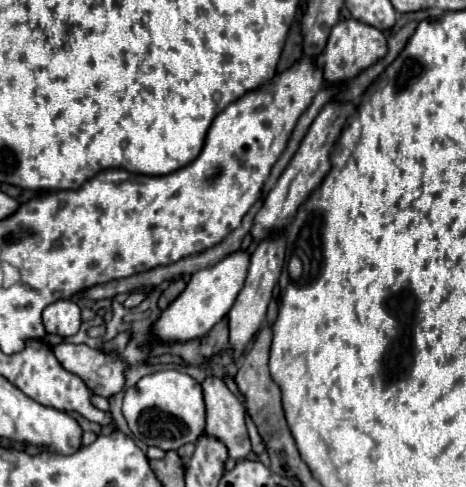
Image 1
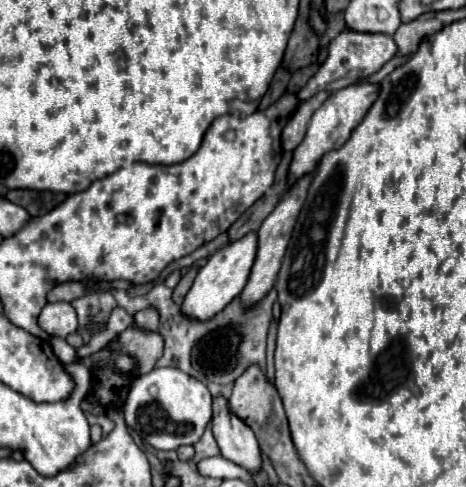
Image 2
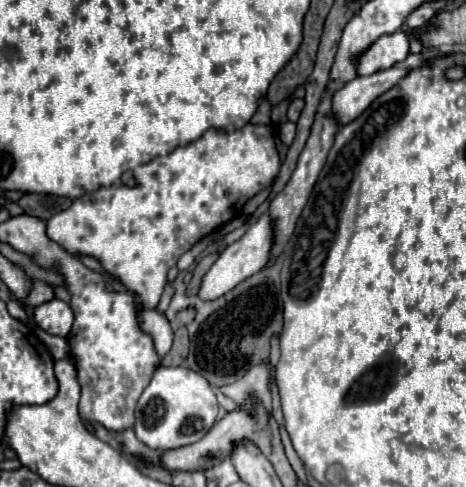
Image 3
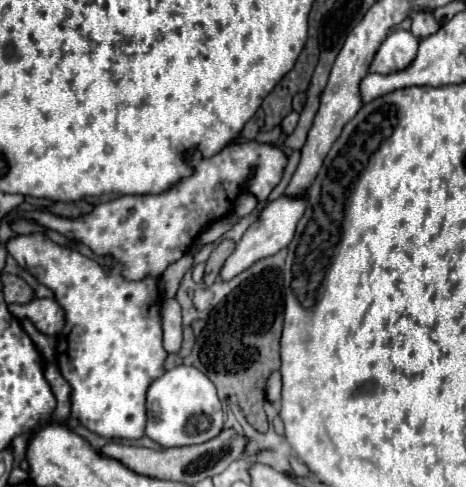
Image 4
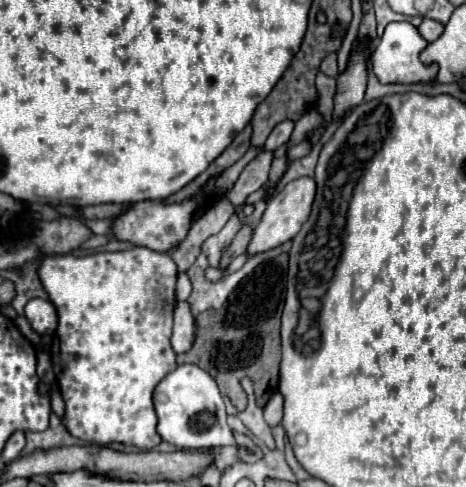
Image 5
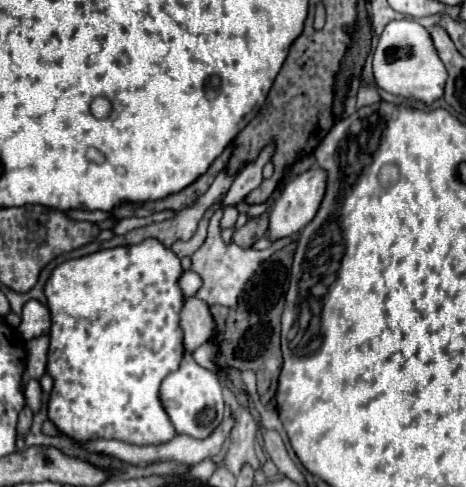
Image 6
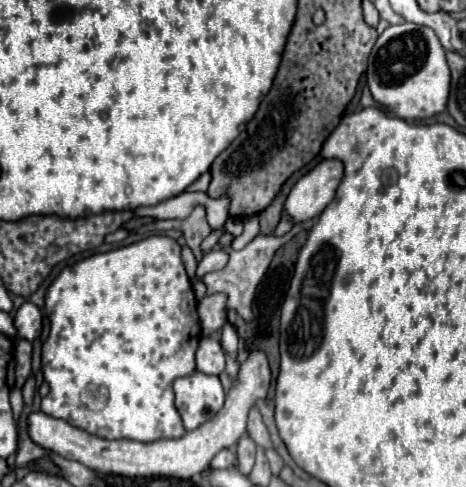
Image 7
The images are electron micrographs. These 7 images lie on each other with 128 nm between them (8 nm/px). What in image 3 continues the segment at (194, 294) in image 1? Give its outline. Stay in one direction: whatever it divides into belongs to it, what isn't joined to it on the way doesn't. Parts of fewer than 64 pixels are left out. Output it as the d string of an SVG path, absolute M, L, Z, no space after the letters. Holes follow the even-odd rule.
M264 212L264 214L258 218L258 222L252 224L250 230L248 230L240 240L236 240L234 244L230 244L230 246L220 254L220 258L214 262L214 266L212 266L212 268L208 270L208 274L204 276L198 296L204 298L204 300L220 298L222 294L226 294L226 292L230 292L232 288L236 288L242 280L246 280L248 276L256 274L258 270L262 270L262 268L268 264L268 260L270 260L272 238L274 238L274 224L272 224L270 214Z

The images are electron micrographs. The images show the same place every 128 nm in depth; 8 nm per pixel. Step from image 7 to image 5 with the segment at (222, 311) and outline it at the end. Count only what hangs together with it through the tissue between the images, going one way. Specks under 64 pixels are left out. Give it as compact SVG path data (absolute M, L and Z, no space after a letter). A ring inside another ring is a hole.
M178 302L174 310L174 332L172 332L172 348L176 354L188 352L196 338L196 320L188 302Z

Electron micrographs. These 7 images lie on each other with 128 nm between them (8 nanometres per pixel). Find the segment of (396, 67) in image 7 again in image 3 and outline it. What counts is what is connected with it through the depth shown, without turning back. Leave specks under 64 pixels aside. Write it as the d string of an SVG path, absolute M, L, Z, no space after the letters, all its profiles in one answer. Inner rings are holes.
M394 32L388 36L380 36L360 58L358 58L358 74L370 76L378 70L386 70L398 62L402 62L410 52L410 38L406 32Z

